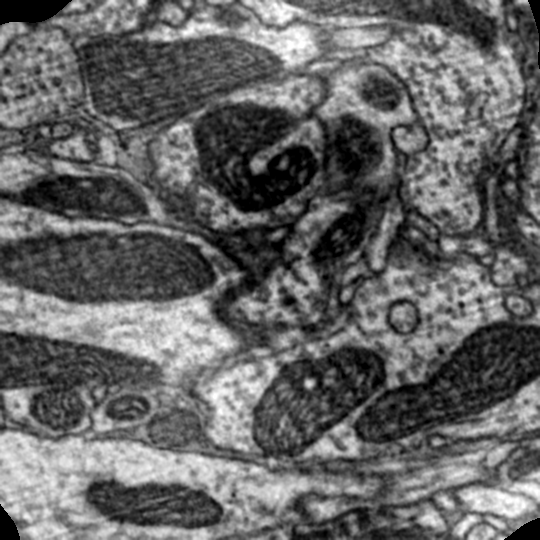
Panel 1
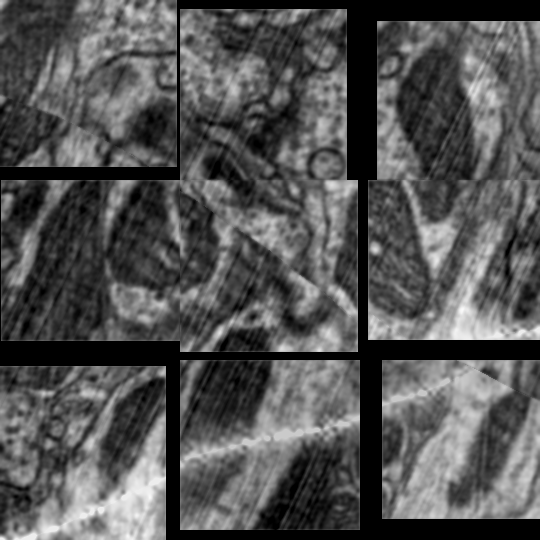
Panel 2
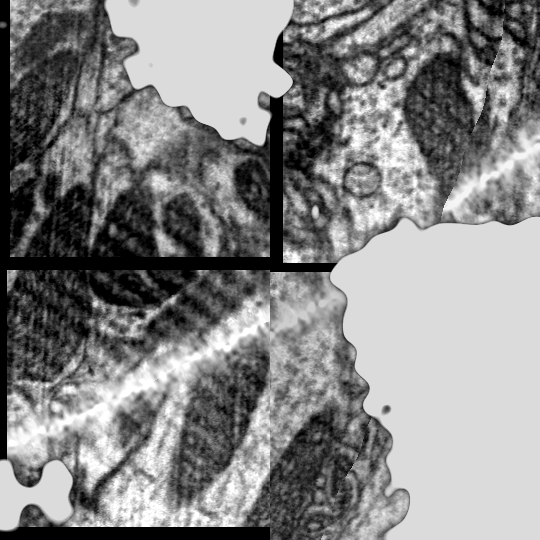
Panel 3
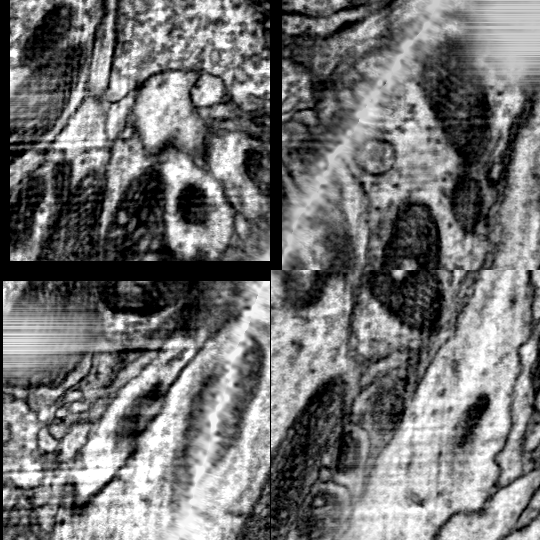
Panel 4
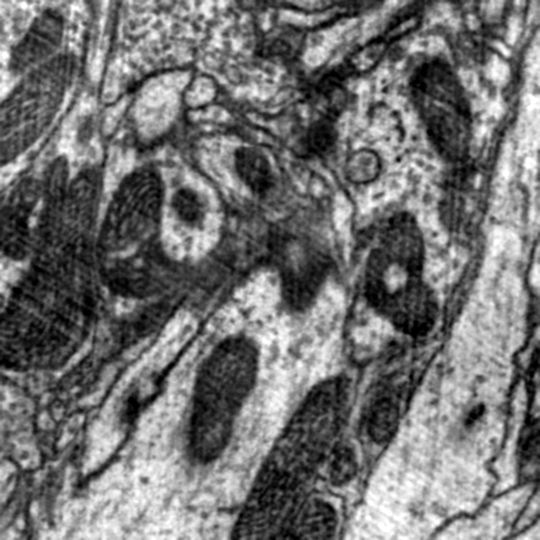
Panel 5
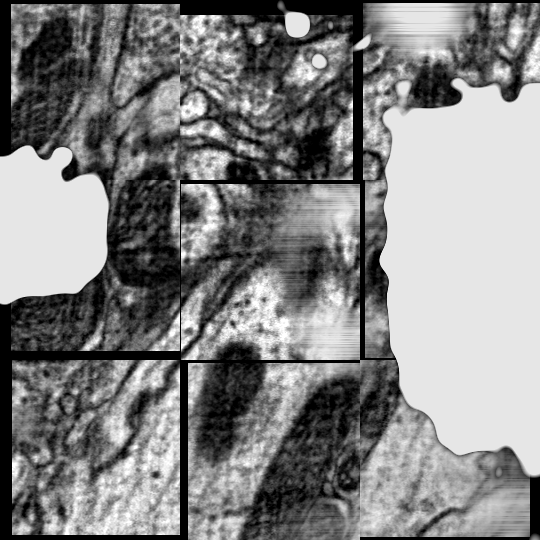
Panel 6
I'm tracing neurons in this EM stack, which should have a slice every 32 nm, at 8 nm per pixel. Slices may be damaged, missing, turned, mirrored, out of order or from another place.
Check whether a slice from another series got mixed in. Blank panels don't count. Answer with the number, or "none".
none

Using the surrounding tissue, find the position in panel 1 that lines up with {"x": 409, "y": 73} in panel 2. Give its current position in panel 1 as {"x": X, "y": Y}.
{"x": 518, "y": 327}

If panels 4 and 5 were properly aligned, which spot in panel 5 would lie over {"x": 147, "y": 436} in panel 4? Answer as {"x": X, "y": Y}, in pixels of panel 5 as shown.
{"x": 148, "y": 418}

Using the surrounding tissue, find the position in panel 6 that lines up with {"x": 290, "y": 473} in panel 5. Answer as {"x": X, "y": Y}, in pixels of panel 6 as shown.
{"x": 298, "y": 476}

